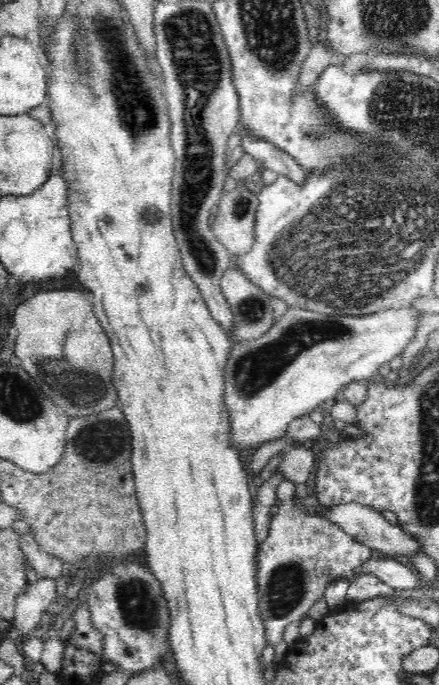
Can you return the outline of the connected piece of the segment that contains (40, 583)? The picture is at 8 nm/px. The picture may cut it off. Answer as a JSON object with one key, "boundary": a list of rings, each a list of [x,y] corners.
{"boundary":[[[40,577],[35,583],[27,582],[23,593],[16,597],[13,624],[28,638],[41,631],[51,610],[51,602],[56,598],[56,580]]]}

